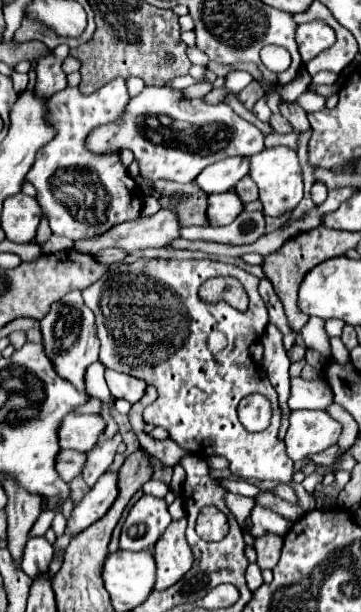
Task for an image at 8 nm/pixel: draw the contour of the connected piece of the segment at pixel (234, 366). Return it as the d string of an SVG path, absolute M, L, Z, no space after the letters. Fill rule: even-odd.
M136 259L134 263L116 263L110 269L82 291L84 303L96 315L98 325L98 339L102 343L100 361L114 371L134 375L158 389L158 399L144 409L144 421L156 427L164 427L174 443L178 443L184 451L210 457L222 455L230 461L230 471L242 479L256 479L256 481L280 481L289 484L298 496L299 506L306 512L315 509L315 500L312 493L308 493L301 484L293 481L294 461L286 455L286 443L278 439L280 429L280 407L278 407L278 393L270 385L266 373L260 375L254 361L250 359L248 347L264 334L268 325L268 310L258 295L258 277L250 275L248 271L212 261L212 259ZM230 275L236 277L248 293L249 304L246 311L238 311L230 307L226 301L206 303L198 295L198 287L210 277ZM212 331L222 331L228 339L228 345L220 353L212 353L206 347L206 339ZM252 393L262 393L270 399L272 405L272 421L266 431L248 433L238 420L238 404L240 399Z

